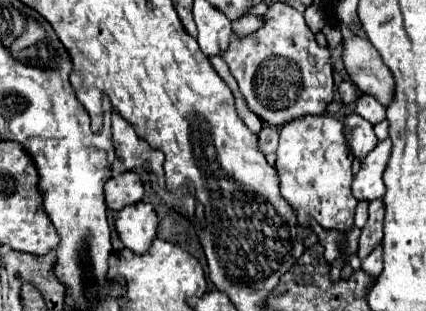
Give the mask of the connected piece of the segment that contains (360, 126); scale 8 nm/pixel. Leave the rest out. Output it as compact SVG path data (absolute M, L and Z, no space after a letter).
M350 113L344 117L344 127L346 127L346 137L348 137L348 145L352 149L352 153L356 157L364 157L368 155L370 149L376 147L378 137L374 133L372 123L366 123L366 119L362 119L358 113Z

